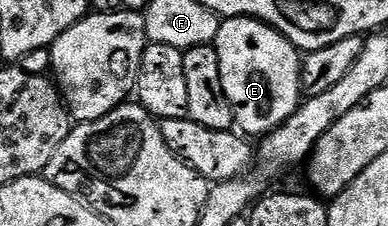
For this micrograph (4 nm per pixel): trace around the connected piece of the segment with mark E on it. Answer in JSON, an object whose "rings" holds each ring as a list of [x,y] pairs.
{"rings":[[[231,17],[222,20],[215,48],[219,55],[219,75],[223,79],[223,91],[231,103],[236,128],[242,134],[250,138],[254,137],[253,139],[264,137],[265,134],[280,127],[301,104],[303,100],[301,84],[303,57],[278,29],[272,29],[265,22],[256,21],[253,17]]]}

